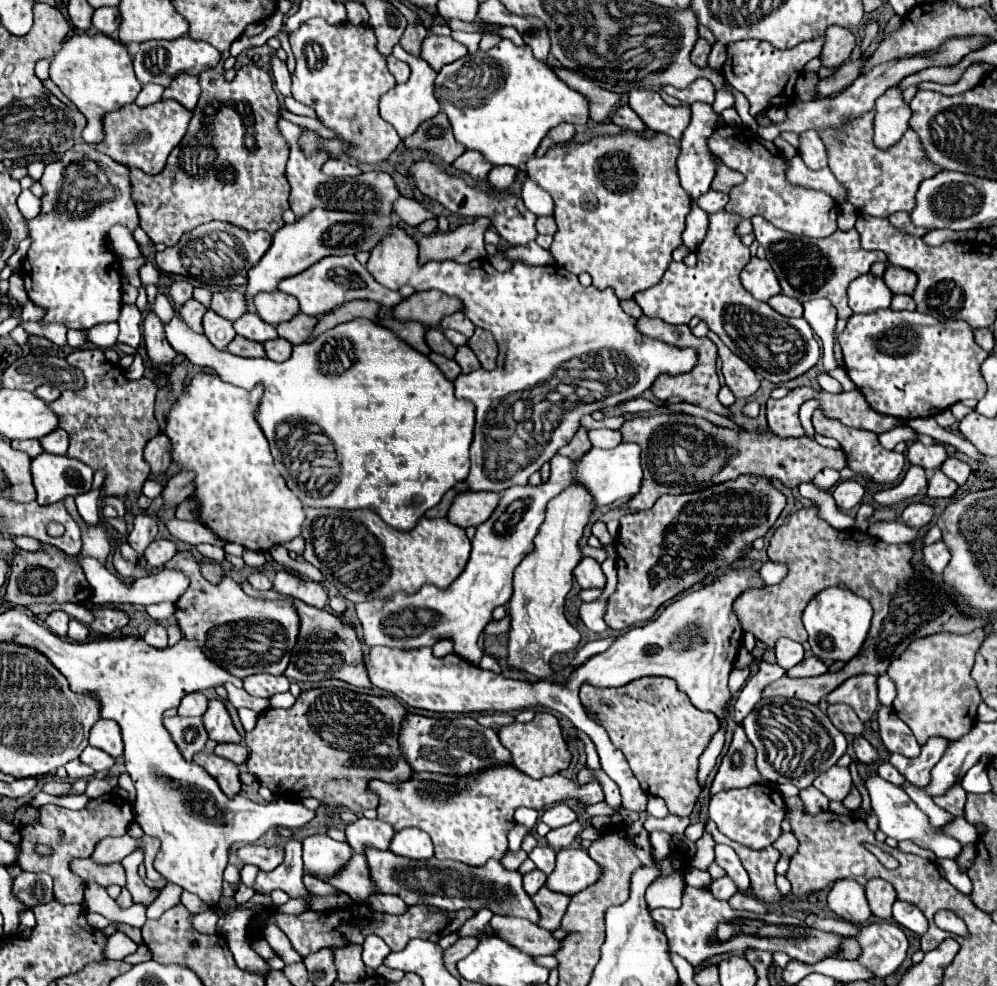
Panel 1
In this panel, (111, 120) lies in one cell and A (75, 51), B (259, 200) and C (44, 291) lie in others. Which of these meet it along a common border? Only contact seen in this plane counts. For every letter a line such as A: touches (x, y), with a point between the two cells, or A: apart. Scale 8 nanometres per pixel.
A: touches (105, 114)
B: touches (168, 155)
C: touches (110, 157)

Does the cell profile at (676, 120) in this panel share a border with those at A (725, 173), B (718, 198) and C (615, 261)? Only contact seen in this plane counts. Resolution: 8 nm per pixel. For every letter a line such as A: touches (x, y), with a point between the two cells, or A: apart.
A: apart
B: apart
C: touches (669, 136)

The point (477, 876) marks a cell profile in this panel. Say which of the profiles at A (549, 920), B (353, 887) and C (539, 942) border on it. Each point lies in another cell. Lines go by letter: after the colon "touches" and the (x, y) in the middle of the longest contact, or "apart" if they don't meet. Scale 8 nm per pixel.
A: touches (536, 908)
B: touches (369, 872)
C: touches (517, 917)

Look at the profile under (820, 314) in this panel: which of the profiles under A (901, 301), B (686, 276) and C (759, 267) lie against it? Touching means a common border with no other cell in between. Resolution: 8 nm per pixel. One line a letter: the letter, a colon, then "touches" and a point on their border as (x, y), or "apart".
A: apart
B: touches (810, 326)
C: apart

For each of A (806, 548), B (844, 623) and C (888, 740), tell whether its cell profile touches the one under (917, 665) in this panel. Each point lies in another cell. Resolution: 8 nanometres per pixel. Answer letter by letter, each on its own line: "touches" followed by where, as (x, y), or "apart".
A: touches (927, 636)
B: apart
C: touches (906, 724)

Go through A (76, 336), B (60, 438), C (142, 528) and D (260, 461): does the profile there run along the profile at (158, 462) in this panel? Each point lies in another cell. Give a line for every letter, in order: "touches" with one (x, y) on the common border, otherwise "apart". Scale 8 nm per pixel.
A: apart
B: apart
C: apart
D: touches (168, 446)

